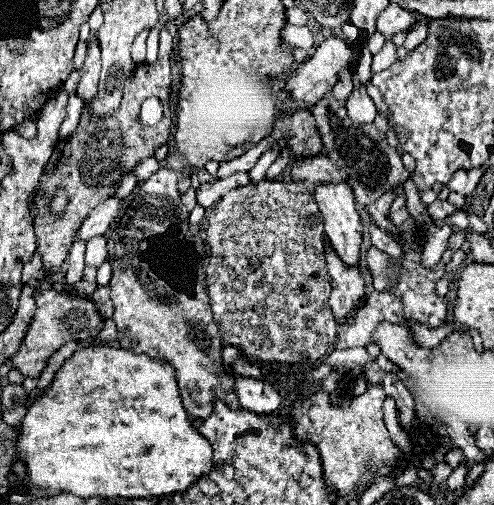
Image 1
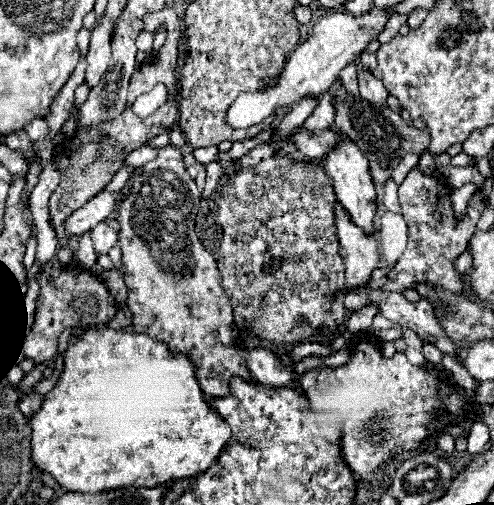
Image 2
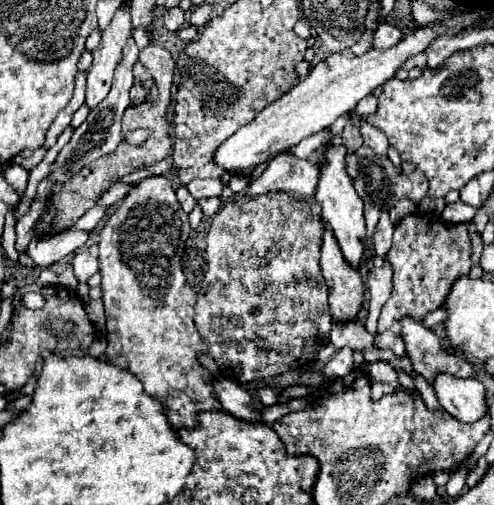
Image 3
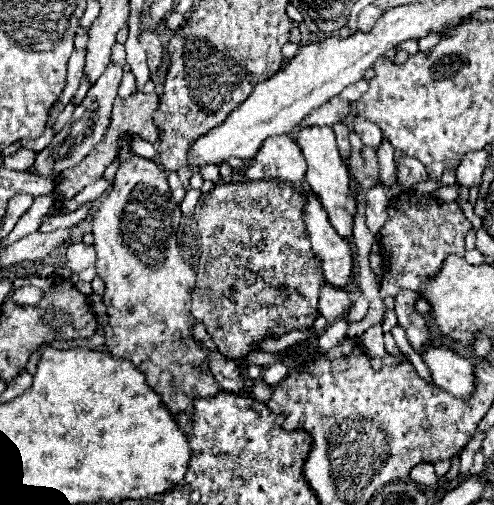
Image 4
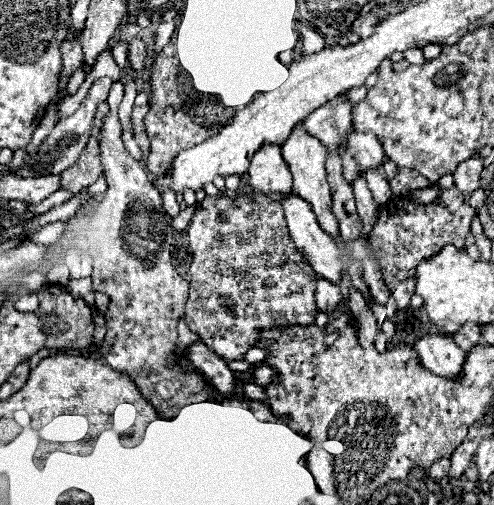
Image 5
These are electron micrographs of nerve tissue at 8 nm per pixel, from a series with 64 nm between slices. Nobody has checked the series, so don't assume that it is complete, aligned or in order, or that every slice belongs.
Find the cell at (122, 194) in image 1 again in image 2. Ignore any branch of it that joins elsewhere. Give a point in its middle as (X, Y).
(119, 181)

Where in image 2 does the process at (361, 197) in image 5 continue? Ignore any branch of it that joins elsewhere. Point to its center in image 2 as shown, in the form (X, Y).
(390, 199)

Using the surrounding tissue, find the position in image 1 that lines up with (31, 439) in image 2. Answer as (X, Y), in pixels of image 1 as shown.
(7, 443)

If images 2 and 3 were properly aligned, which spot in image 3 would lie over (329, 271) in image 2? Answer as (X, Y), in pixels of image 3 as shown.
(318, 319)

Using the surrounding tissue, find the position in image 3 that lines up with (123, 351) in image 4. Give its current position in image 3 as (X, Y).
(119, 363)

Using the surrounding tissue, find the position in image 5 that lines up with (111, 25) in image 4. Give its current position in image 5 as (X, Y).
(99, 34)

